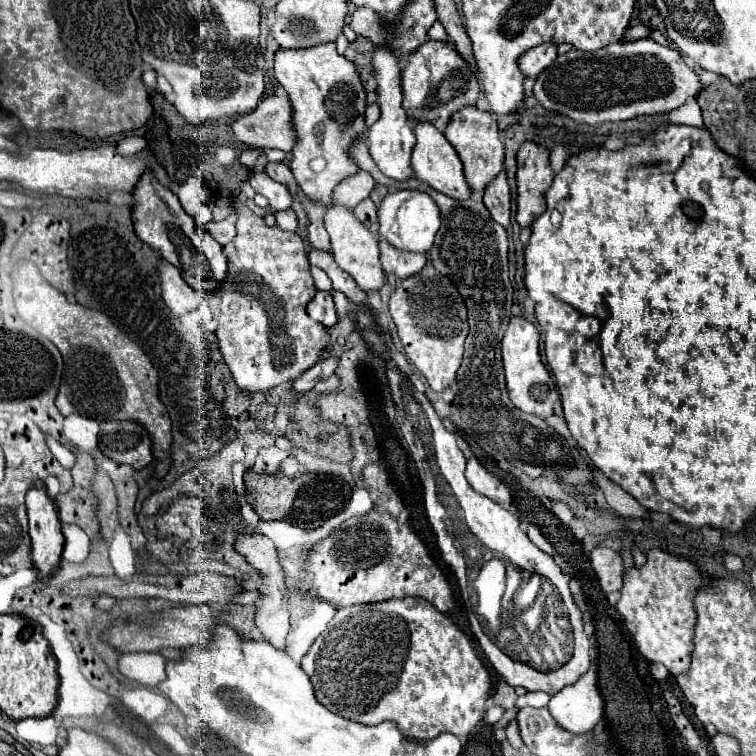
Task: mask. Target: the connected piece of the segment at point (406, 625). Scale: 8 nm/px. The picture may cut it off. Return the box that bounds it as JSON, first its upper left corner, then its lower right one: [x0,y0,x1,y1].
[301,597,491,741]

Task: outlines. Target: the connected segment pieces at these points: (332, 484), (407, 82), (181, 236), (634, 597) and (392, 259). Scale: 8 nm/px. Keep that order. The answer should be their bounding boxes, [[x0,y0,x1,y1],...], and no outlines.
[[247,471,351,529],[401,39,479,133],[133,173,227,293],[617,549,701,675],[379,237,427,279]]

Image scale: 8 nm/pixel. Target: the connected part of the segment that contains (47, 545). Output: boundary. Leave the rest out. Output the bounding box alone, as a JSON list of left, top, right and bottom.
[25,487,63,577]

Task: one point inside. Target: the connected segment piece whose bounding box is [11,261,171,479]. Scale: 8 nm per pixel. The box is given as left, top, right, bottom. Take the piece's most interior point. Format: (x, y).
(99, 358)

